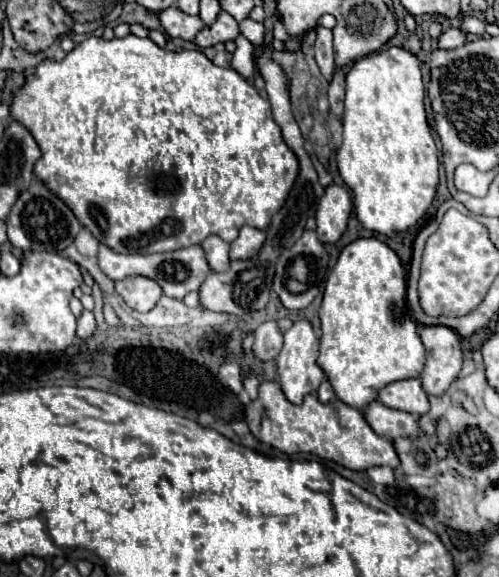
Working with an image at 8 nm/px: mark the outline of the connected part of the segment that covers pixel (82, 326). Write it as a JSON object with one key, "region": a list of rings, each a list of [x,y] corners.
{"region":[[[83,311],[83,315],[77,319],[77,337],[89,339],[95,333],[95,319],[91,311]]]}

